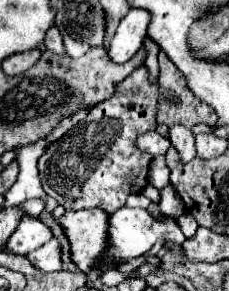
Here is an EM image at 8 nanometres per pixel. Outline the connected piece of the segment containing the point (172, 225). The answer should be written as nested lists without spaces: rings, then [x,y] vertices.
[[[123,208],[111,214],[109,218],[109,236],[111,236],[111,250],[103,256],[103,262],[117,262],[117,258],[137,258],[145,252],[149,252],[153,248],[155,242],[183,242],[185,236],[177,224],[175,218],[171,216],[163,216],[163,218],[155,218],[153,214],[149,214],[143,208]]]

